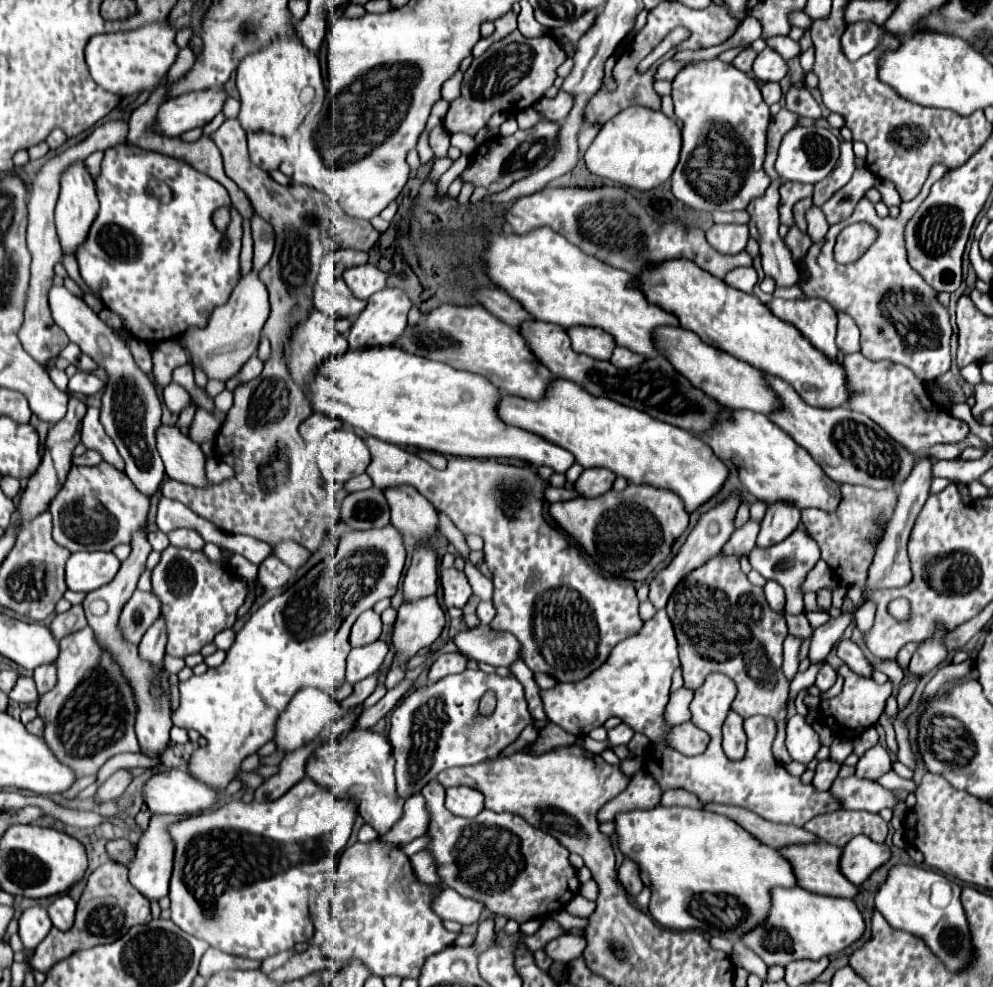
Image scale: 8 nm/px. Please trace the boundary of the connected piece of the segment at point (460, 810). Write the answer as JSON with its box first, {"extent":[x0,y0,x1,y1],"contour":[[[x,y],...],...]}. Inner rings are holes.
{"extent":[445,787,483,817],"contour":[[[449,787],[445,807],[457,817],[475,817],[483,811],[483,795],[471,787]]]}

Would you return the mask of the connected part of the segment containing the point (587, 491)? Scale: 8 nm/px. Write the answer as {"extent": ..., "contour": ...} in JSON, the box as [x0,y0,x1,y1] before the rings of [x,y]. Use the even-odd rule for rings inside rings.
{"extent":[575,467,617,497],"contour":[[[593,467],[593,469],[585,469],[581,473],[581,477],[575,483],[575,489],[583,497],[599,497],[613,487],[615,479],[617,479],[617,475],[613,471],[609,471],[605,467]]]}

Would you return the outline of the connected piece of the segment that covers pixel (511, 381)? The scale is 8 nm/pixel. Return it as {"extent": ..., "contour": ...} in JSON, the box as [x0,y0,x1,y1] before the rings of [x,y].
{"extent":[397,305,553,399],"contour":[[[439,305],[423,321],[413,327],[405,327],[397,345],[411,355],[421,355],[425,359],[443,361],[453,369],[469,371],[487,377],[501,393],[517,395],[523,399],[541,399],[553,375],[543,367],[535,355],[529,351],[521,333],[497,317],[493,317],[481,305]]]}

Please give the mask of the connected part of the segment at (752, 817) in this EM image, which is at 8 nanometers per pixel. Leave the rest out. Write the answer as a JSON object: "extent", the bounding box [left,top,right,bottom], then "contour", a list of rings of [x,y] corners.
{"extent":[703,803,819,849],"contour":[[[703,803],[705,811],[721,813],[735,823],[739,823],[745,831],[749,831],[753,837],[757,837],[761,843],[781,849],[785,845],[797,845],[797,843],[815,843],[819,841],[815,835],[805,831],[803,827],[793,827],[793,825],[783,825],[783,823],[773,823],[767,819],[761,819],[757,813],[747,811],[743,807],[733,807],[733,805],[719,805],[719,803]]]}

